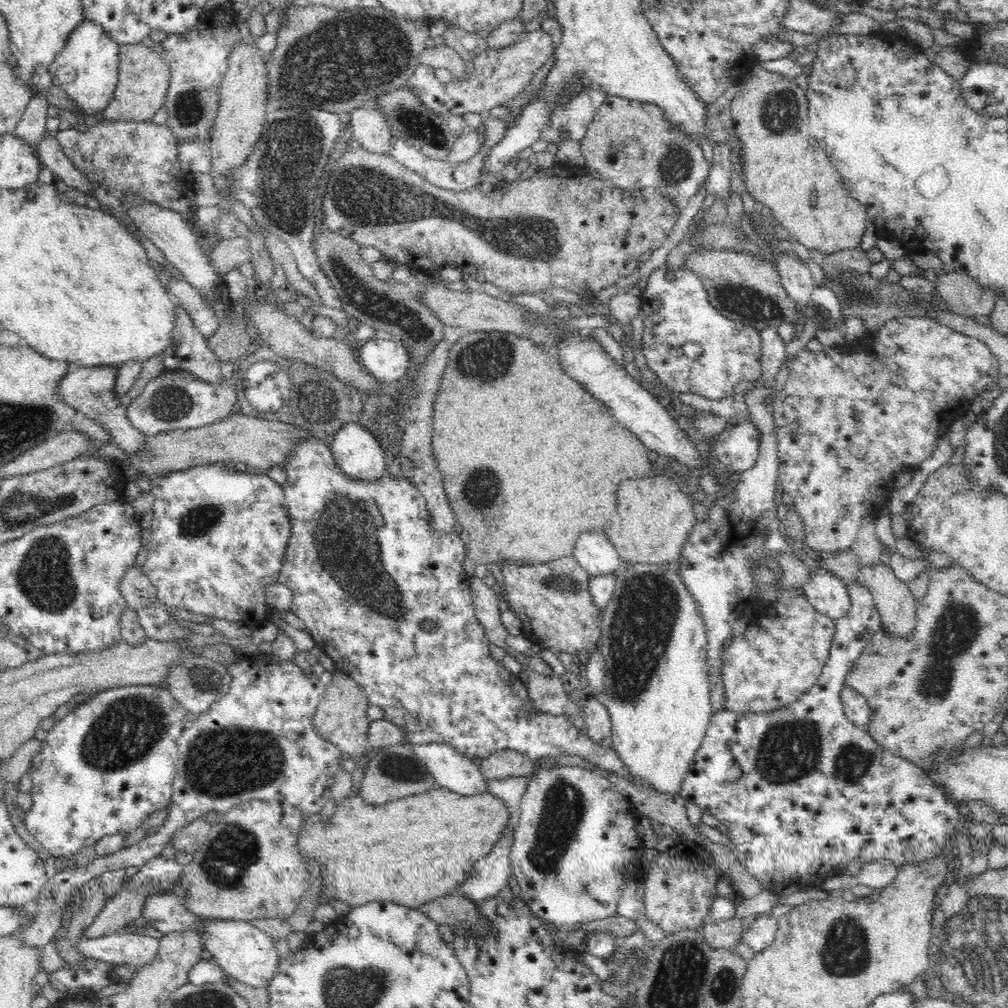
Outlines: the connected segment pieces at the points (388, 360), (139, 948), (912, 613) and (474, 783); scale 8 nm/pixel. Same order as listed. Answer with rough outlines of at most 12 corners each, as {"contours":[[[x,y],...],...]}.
{"contours":[[[400,340],[355,345],[364,370],[386,383],[404,380],[411,358]],[[118,932],[83,936],[76,950],[88,959],[146,966],[159,940]],[[881,562],[863,566],[881,626],[892,636],[916,628],[917,600]],[[412,745],[437,788],[487,792],[479,766],[452,745]]]}

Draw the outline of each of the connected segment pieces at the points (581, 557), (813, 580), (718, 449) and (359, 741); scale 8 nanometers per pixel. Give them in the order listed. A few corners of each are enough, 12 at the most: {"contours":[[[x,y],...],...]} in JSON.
{"contours":[[[604,530],[580,534],[572,555],[591,577],[621,560]],[[824,567],[810,568],[803,591],[834,622],[852,606],[847,584]],[[730,421],[714,452],[726,470],[756,464],[760,431]],[[336,671],[313,718],[345,757],[370,752],[368,697]]]}

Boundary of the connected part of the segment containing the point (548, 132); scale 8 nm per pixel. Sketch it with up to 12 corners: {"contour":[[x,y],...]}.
{"contour":[[586,86],[563,107],[552,106],[540,139],[560,144],[560,132],[581,141],[607,98]]}

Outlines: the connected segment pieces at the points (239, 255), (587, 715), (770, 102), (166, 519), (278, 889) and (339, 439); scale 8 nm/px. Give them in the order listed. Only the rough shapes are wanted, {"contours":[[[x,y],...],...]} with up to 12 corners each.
{"contours":[[[238,236],[210,252],[216,274],[251,258],[249,238]],[[593,696],[582,705],[586,735],[599,744],[612,733],[611,717]],[[766,69],[728,106],[743,181],[809,250],[857,248],[866,208]],[[223,463],[150,480],[166,606],[271,622],[282,486]],[[300,808],[219,813],[181,866],[199,920],[292,916]],[[348,422],[333,436],[337,467],[358,480],[386,472],[370,426]]]}

